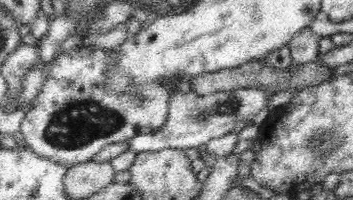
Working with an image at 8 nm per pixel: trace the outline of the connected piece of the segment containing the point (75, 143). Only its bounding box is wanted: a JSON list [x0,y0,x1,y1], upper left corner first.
[20,43,172,167]

